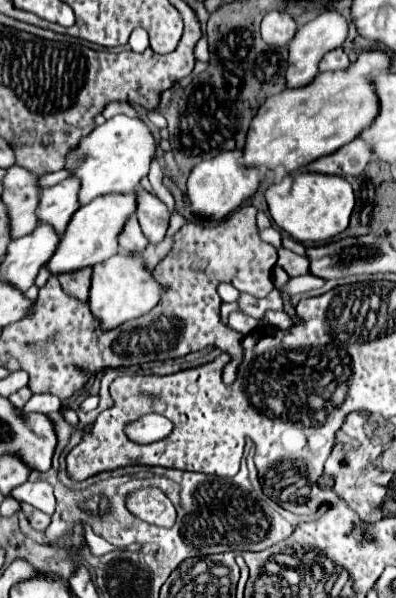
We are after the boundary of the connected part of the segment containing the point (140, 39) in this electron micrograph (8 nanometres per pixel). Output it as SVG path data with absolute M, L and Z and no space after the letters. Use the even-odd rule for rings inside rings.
M138 27L138 29L134 29L132 31L132 35L130 35L130 47L132 47L132 51L144 51L150 43L148 43L148 33L142 29L142 27Z

